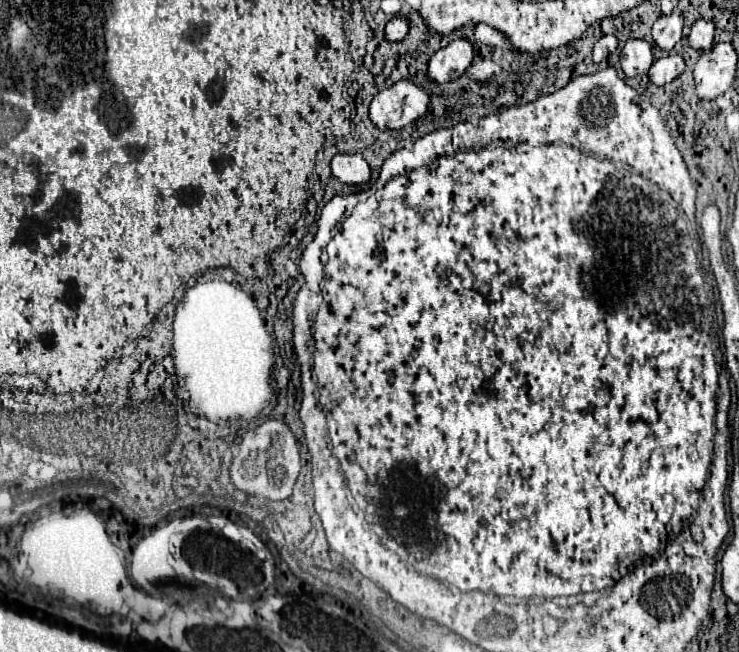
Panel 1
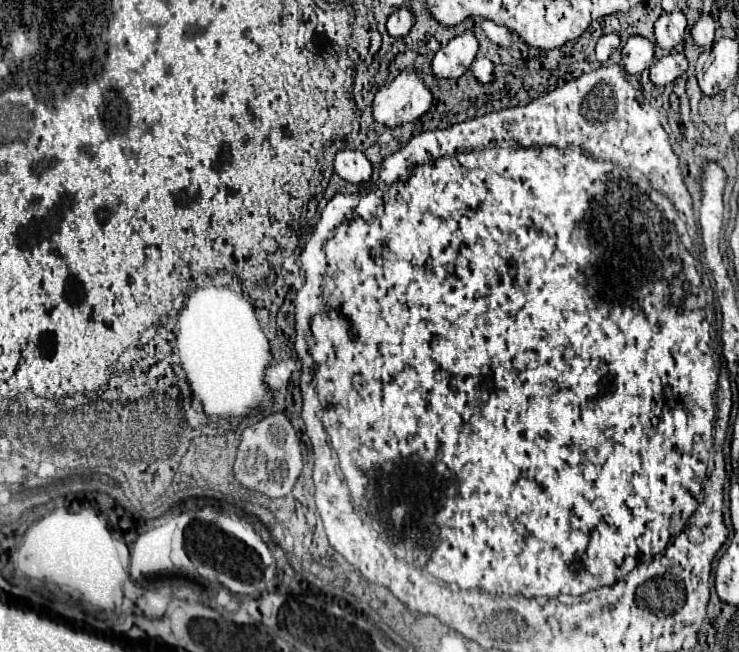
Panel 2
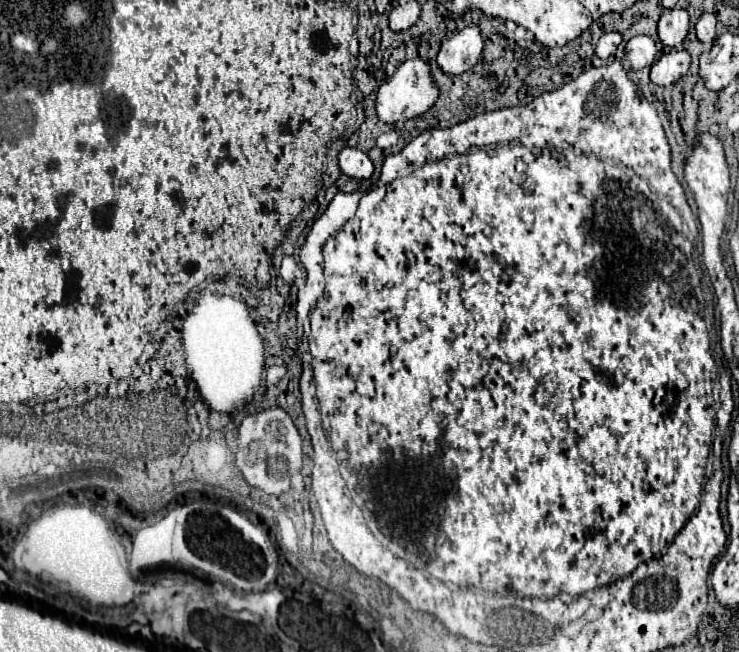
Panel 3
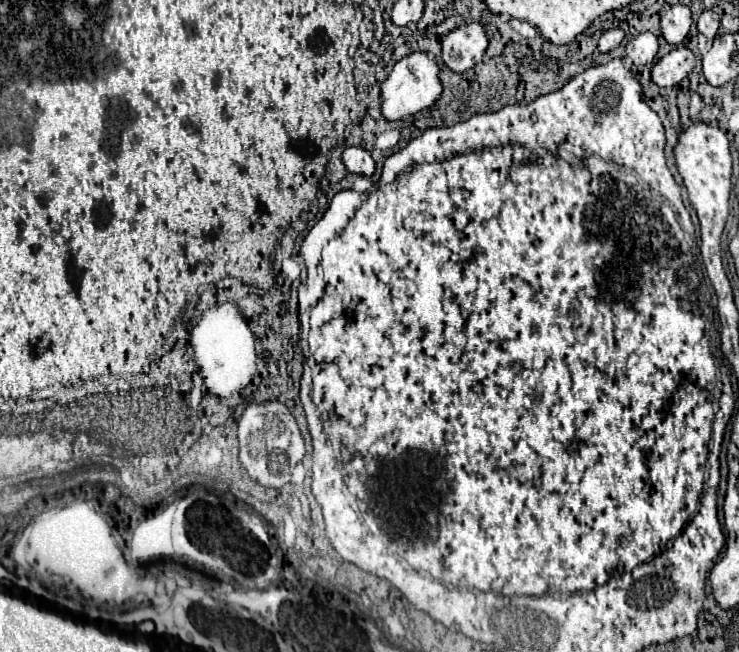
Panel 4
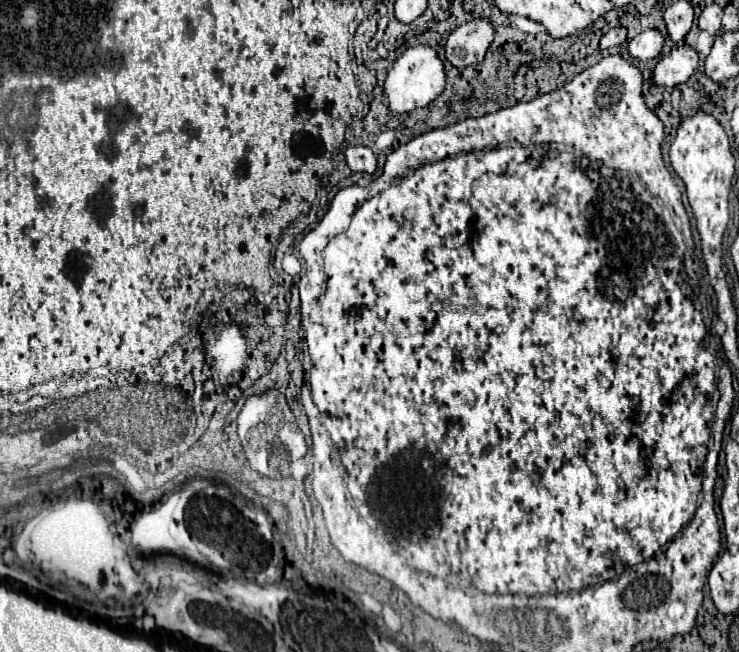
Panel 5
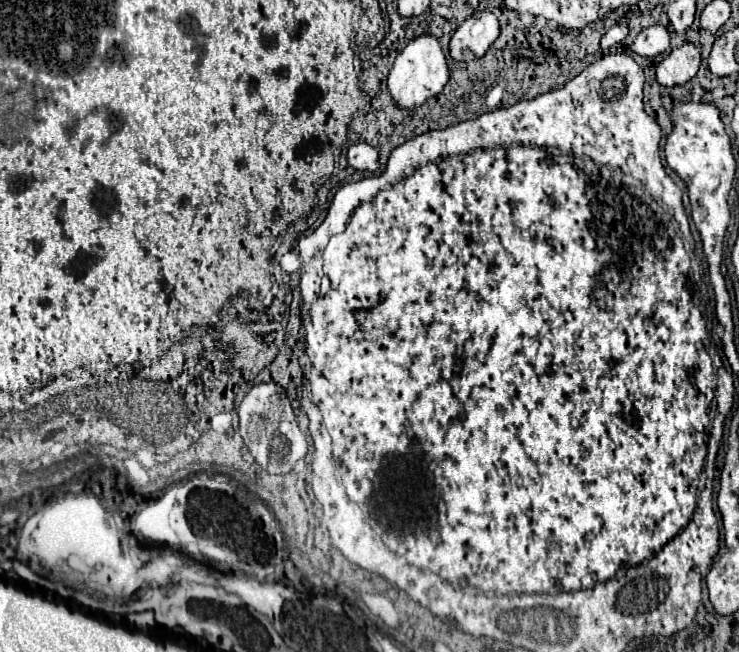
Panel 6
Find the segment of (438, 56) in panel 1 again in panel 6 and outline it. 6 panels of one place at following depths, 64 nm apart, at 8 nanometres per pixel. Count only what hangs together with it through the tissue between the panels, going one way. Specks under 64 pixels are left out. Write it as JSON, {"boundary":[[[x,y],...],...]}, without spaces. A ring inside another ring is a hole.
{"boundary":[[[482,10],[476,16],[470,16],[454,32],[450,40],[450,56],[454,60],[474,60],[482,58],[486,50],[494,44],[500,34],[500,22],[494,12]]]}

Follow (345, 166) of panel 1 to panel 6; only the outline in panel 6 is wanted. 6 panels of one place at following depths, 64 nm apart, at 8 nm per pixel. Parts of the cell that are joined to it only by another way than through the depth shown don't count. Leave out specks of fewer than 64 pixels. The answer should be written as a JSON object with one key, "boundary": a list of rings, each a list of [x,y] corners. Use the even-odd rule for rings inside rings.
{"boundary":[[[366,142],[352,144],[348,148],[348,164],[356,170],[370,170],[376,172],[380,168],[380,156],[378,150]]]}

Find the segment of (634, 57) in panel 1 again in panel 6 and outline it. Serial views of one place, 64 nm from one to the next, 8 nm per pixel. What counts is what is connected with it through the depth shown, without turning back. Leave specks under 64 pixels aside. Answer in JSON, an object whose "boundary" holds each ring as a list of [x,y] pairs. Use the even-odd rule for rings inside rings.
{"boundary":[[[650,26],[650,28],[644,28],[638,38],[634,40],[634,46],[632,50],[638,54],[638,56],[646,56],[646,58],[654,58],[658,54],[662,54],[666,48],[670,46],[670,30],[666,26]]]}

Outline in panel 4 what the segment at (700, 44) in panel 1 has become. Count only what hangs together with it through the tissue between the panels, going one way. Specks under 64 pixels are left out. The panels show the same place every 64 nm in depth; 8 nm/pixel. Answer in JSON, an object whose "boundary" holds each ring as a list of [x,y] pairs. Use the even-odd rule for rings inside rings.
{"boundary":[[[704,10],[698,18],[698,32],[702,32],[708,38],[714,38],[720,26],[720,16],[714,10]]]}

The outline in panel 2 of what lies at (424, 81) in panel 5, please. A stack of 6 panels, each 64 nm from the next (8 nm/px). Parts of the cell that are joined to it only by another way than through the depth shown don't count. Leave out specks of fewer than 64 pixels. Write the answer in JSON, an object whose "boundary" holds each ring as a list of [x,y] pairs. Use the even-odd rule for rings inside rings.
{"boundary":[[[406,68],[374,96],[374,120],[390,128],[414,122],[428,112],[432,100],[434,96],[420,74],[414,68]]]}

